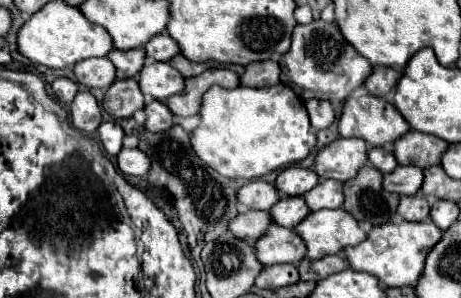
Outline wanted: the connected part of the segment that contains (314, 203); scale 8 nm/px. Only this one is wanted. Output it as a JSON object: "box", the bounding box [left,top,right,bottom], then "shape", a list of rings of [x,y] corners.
{"box":[303,180,343,212],"shape":[[[325,180],[317,184],[313,190],[303,194],[307,206],[315,212],[321,208],[341,208],[343,206],[343,182],[339,180]]]}

